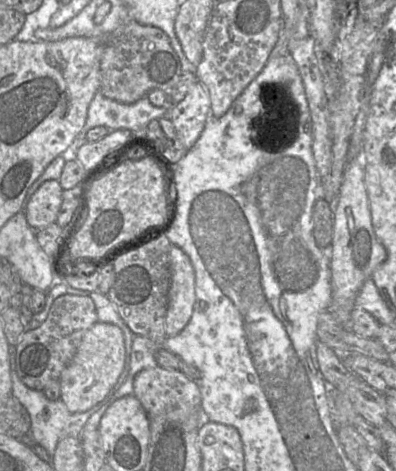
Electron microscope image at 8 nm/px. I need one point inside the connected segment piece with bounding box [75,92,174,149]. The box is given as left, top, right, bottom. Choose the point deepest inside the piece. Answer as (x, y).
(102, 111)

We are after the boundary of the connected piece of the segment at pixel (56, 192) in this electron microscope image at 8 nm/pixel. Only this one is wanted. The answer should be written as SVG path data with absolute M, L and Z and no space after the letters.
M49 180L28 199L23 211L31 228L41 230L56 222L63 191L58 180Z

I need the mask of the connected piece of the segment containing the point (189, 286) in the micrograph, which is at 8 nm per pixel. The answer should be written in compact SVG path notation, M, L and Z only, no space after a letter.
M178 246L170 249L171 283L165 317L167 337L180 333L191 319L195 304L195 273L187 254Z

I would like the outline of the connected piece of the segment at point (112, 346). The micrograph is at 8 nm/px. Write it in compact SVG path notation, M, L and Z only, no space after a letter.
M96 322L84 334L71 362L62 372L60 399L72 413L83 413L110 398L125 364L125 341L122 330L111 323Z

